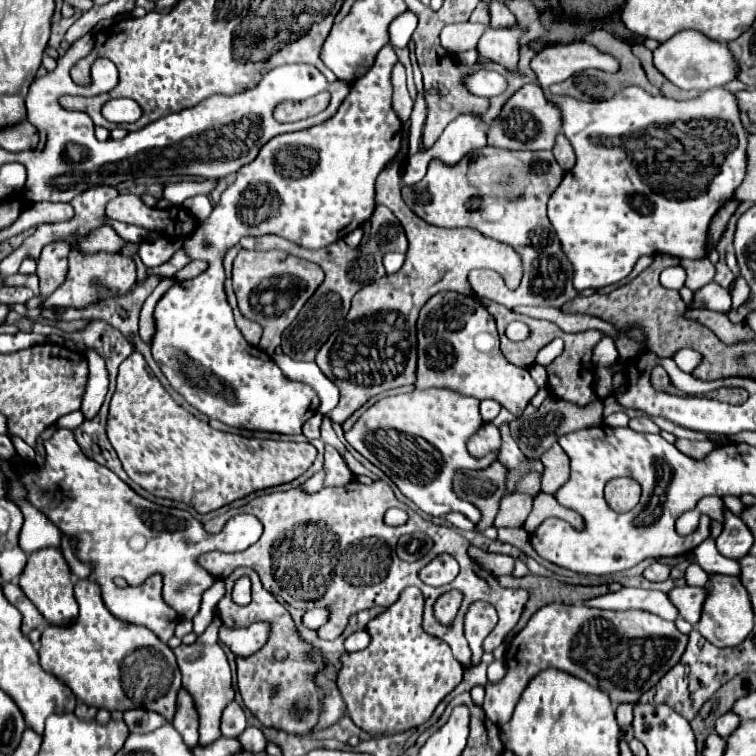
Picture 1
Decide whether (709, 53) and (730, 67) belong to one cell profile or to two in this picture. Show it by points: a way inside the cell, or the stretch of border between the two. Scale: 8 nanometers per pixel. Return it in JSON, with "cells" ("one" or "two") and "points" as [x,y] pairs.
{"cells":"one","points":[[722,57]]}

